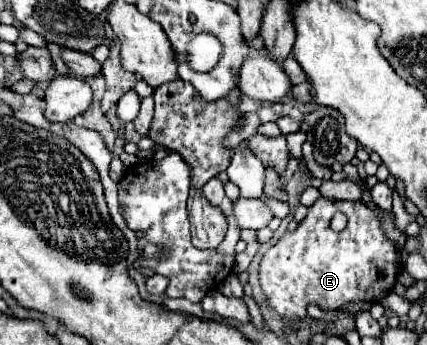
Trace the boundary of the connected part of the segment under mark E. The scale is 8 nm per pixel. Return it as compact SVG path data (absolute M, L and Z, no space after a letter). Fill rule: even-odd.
M319 196L315 204L309 208L307 216L299 222L299 226L293 232L285 232L277 244L273 244L261 258L259 264L259 284L263 288L263 294L267 298L267 304L287 322L299 322L305 320L307 306L317 304L323 312L341 310L343 304L355 304L355 302L381 302L397 282L397 276L401 274L403 264L399 262L399 250L393 244L393 240L387 238L387 234L381 228L381 222L377 220L375 212L365 206L361 200L329 200L325 196ZM335 212L343 212L347 216L347 226L341 232L331 230L329 222Z

